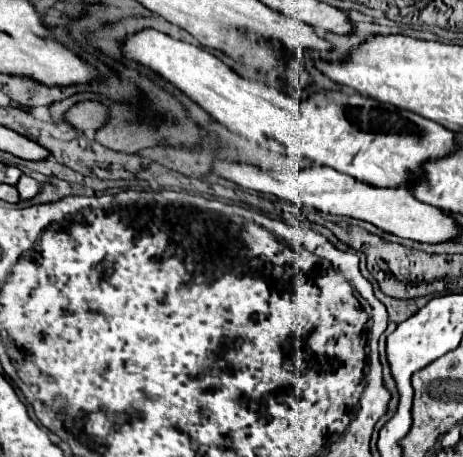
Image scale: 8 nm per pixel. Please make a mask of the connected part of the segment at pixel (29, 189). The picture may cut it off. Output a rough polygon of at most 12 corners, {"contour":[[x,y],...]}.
{"contour":[[22,175],[16,189],[22,199],[32,199],[40,185],[30,175]]}

